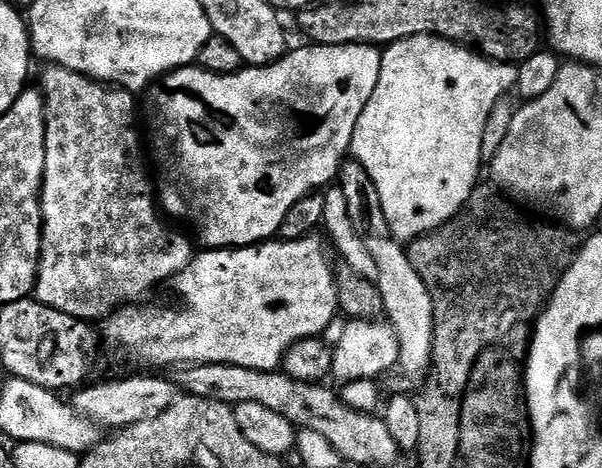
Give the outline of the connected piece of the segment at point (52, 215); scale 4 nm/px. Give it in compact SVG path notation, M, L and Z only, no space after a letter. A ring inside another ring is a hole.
M48 65L43 74L41 93L47 103L47 131L45 132L45 176L43 177L43 256L39 259L39 277L35 279L34 297L49 308L57 308L74 318L84 320L106 319L115 313L120 306L138 303L146 299L154 286L162 287L170 282L175 274L179 274L191 263L193 249L191 242L179 230L174 230L166 217L161 216L157 205L157 186L147 175L147 166L143 163L143 146L139 143L139 130L135 127L135 98L129 90L121 90L118 86L109 86L105 82L94 82L83 74L73 72L64 66Z

